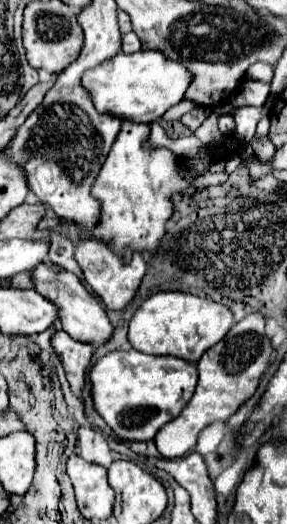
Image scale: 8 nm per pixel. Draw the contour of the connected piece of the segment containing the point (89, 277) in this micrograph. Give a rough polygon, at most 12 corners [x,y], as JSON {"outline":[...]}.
{"outline":[[75,241],[85,281],[111,311],[137,295],[145,257],[123,265],[105,245]]}

